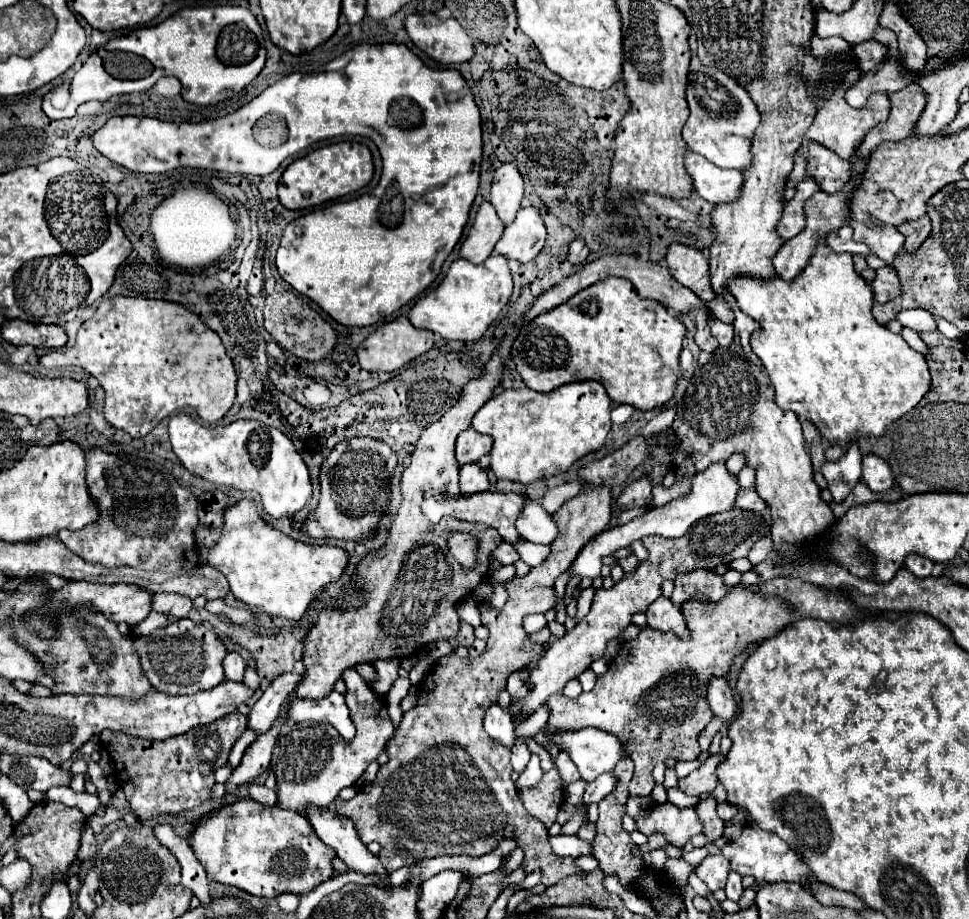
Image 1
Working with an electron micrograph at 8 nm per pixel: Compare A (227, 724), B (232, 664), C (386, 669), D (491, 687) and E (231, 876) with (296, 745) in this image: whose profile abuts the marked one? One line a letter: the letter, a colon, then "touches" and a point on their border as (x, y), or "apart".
A: apart
B: apart
C: touches (377, 694)
D: touches (390, 739)
E: touches (289, 809)

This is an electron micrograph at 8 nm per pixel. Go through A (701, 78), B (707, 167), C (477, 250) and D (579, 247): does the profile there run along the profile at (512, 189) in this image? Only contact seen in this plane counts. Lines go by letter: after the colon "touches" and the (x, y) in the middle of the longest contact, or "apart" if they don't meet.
A: apart
B: apart
C: touches (496, 211)
D: apart

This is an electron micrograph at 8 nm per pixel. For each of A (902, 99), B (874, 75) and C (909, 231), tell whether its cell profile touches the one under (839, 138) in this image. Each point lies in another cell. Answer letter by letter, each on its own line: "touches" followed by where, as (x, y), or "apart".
A: touches (877, 124)
B: touches (868, 97)
C: apart

